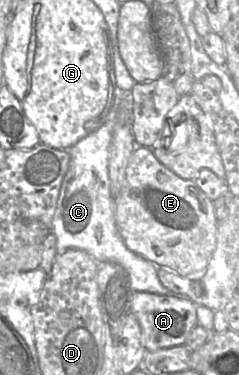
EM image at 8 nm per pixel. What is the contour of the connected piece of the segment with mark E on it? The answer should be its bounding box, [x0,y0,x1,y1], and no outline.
[114,146,218,276]

